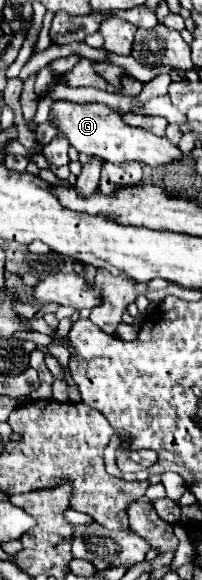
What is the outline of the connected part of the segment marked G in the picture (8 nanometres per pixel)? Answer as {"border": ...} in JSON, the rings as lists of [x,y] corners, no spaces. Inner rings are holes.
{"border":[[[56,100],[50,104],[50,116],[54,126],[66,136],[70,146],[88,156],[98,156],[110,162],[136,160],[148,166],[164,166],[174,160],[182,160],[182,152],[166,136],[156,136],[148,130],[124,124],[122,114],[118,110],[112,110],[100,102],[76,104],[68,100]]]}

